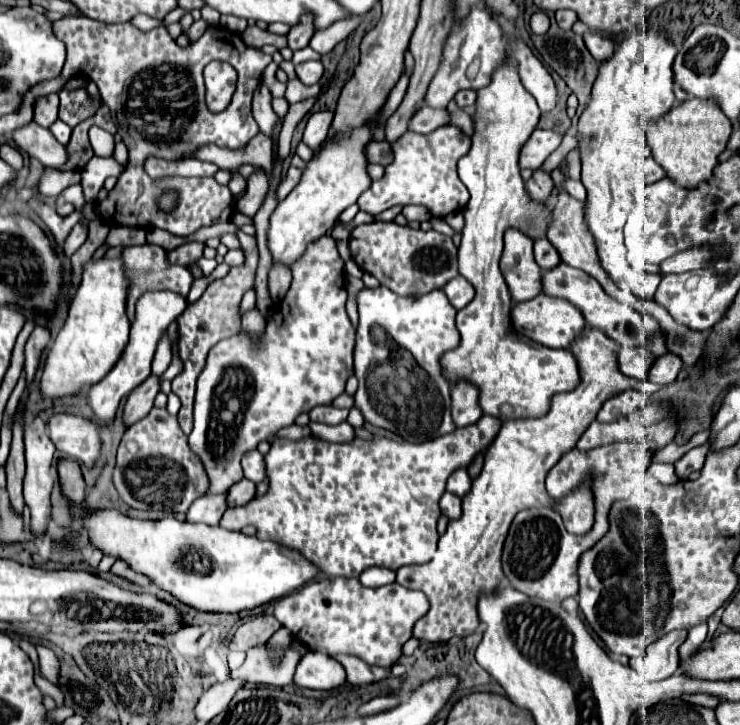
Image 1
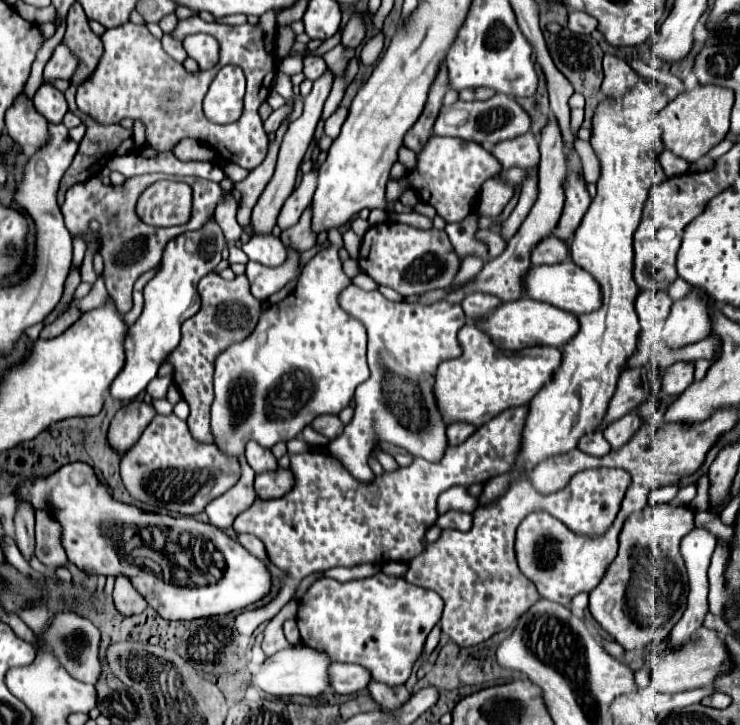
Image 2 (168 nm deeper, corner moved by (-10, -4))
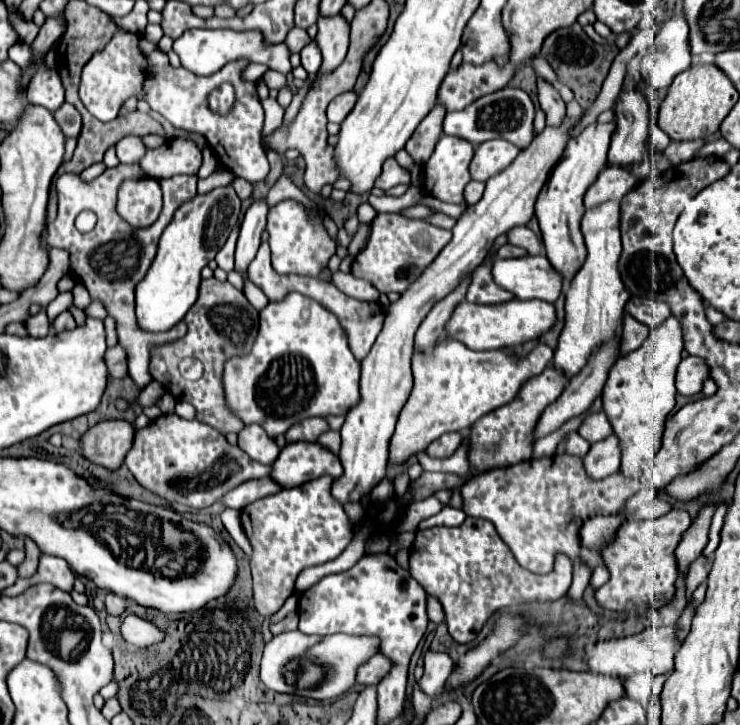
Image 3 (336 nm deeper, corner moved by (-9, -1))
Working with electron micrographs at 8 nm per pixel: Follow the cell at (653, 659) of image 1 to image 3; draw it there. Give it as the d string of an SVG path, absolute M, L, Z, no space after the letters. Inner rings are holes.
M715 502L705 504L705 506L697 512L697 518L691 522L691 526L685 530L681 542L679 542L677 550L675 550L677 568L679 568L679 574L681 574L683 578L687 578L689 566L701 556L703 548L705 548L707 542L709 542L709 526L711 526L713 514L715 514Z

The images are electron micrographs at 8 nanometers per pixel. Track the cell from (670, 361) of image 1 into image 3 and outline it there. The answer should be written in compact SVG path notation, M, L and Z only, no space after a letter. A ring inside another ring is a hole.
M687 356L681 360L677 368L677 378L675 378L675 388L683 396L693 396L701 390L703 380L709 376L709 370L705 362L697 356Z

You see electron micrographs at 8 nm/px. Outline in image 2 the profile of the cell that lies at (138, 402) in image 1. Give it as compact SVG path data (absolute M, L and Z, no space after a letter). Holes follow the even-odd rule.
M130 401L112 419L108 429L108 445L116 455L128 453L128 449L138 441L142 431L148 427L156 415L154 407L144 401Z

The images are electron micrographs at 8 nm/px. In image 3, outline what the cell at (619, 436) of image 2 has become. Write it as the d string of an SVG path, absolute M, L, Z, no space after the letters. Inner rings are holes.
M611 434L609 438L591 444L591 450L585 454L583 462L591 478L605 478L617 472L621 466L621 440Z

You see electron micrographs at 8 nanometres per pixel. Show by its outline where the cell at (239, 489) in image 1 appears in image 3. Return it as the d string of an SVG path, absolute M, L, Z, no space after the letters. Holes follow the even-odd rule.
M295 442L281 450L277 460L271 464L269 476L281 488L295 488L321 474L333 474L333 478L343 474L343 466L337 462L337 456L317 442Z

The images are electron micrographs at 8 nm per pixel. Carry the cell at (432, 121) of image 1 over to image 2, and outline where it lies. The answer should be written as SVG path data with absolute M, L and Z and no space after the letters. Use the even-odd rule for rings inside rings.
M496 93L486 101L474 101L474 103L456 101L452 103L452 121L448 121L446 109L442 109L434 125L434 135L448 135L448 137L460 137L464 141L476 141L486 149L528 131L530 131L530 115L518 105L514 97L504 93Z

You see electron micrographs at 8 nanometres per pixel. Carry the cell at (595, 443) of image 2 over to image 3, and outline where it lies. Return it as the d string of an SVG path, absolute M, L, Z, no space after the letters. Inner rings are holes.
M573 432L573 434L569 434L561 444L559 444L559 448L557 448L557 452L559 454L565 454L565 452L569 452L569 454L587 454L589 452L589 448L591 448L591 444L585 440L585 438L581 438L577 432Z

